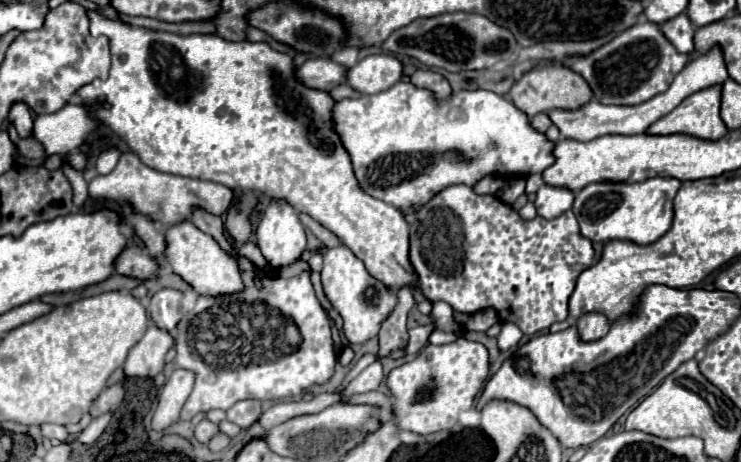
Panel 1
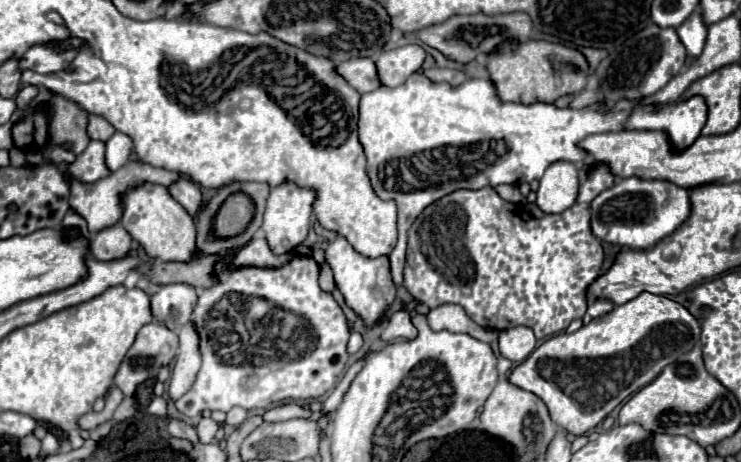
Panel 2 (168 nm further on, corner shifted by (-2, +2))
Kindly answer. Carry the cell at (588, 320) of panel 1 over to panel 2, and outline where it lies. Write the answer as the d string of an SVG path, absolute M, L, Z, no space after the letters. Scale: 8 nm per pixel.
M596 299L596 301L592 301L592 303L588 305L588 311L586 311L586 315L584 315L584 323L592 321L592 319L598 319L598 317L606 315L606 313L612 311L612 309L614 309L614 305L612 305L610 301L606 301L606 299Z

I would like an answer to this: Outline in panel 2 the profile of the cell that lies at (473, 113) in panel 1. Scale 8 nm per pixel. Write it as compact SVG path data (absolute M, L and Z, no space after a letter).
M414 73L412 77L408 77L402 85L390 89L390 87L378 87L376 91L370 91L370 93L362 93L362 101L360 101L360 117L358 117L358 139L362 141L362 147L364 147L364 153L366 153L366 173L372 181L372 187L374 187L374 193L380 197L380 199L392 199L396 201L396 207L398 207L398 243L394 247L394 251L388 255L390 259L390 269L392 269L392 277L394 277L394 283L400 287L402 285L402 269L404 269L404 255L406 255L406 231L410 229L410 225L416 221L416 217L434 201L438 201L440 197L456 191L456 189L482 189L482 187L494 187L494 185L500 185L500 183L512 183L512 185L518 185L518 183L524 183L524 181L534 181L534 179L540 179L544 175L544 171L548 169L548 165L556 163L556 161L570 161L570 163L582 163L588 155L578 149L576 145L586 137L586 135L592 135L592 133L606 133L606 131L622 131L622 129L662 129L670 135L670 141L676 149L684 149L688 145L694 143L694 139L700 135L700 129L704 127L706 123L706 103L702 97L692 97L688 101L678 101L674 105L668 105L664 107L662 111L654 111L654 107L636 107L636 101L618 101L614 103L612 107L606 107L600 103L594 103L590 107L584 107L584 109L556 109L554 105L546 105L546 103L532 103L532 105L522 105L522 103L506 103L506 101L500 101L496 89L494 89L494 83L486 81L486 79L468 79L464 81L462 85L458 87L450 87L448 83L432 83L428 77L424 77L422 73Z

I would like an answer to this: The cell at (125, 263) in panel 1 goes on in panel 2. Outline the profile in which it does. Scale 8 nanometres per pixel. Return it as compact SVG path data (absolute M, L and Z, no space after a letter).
M114 225L114 227L100 231L98 237L92 239L90 251L92 251L92 257L98 261L114 261L118 257L126 257L126 253L134 249L132 245L134 241L130 233L126 233L122 225Z

